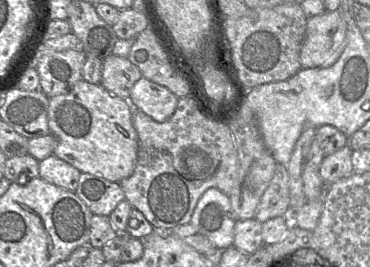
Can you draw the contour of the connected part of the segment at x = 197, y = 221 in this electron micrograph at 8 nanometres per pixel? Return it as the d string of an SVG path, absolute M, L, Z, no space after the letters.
M209 188L199 199L190 224L205 235L216 248L225 250L234 244L237 221L230 197L217 188Z

